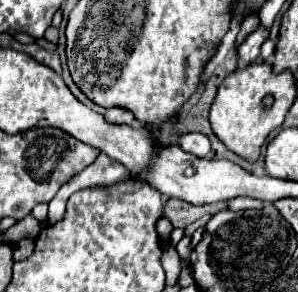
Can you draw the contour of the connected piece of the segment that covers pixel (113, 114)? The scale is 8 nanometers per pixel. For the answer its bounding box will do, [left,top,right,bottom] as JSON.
[105,108,141,128]

